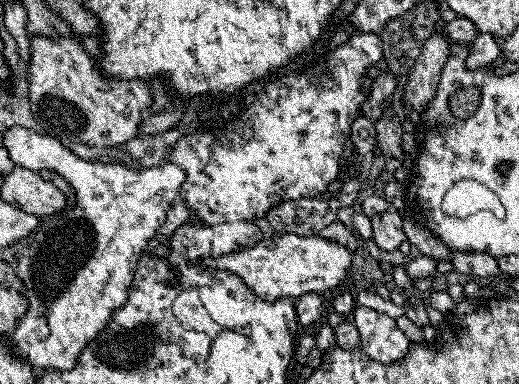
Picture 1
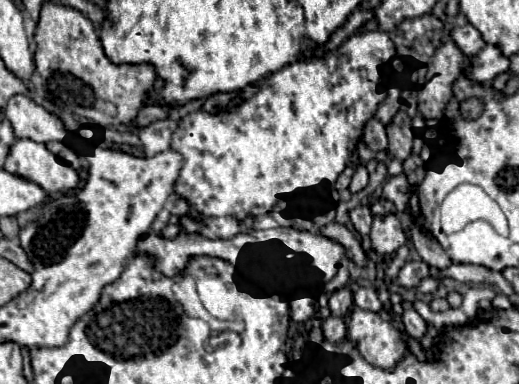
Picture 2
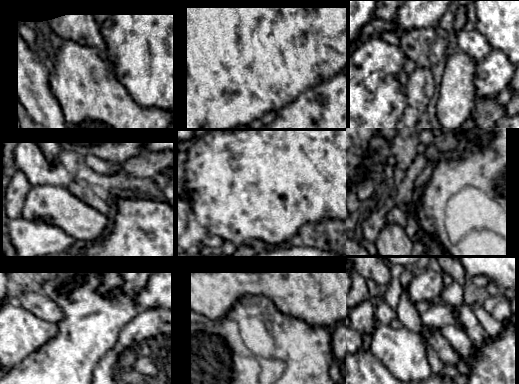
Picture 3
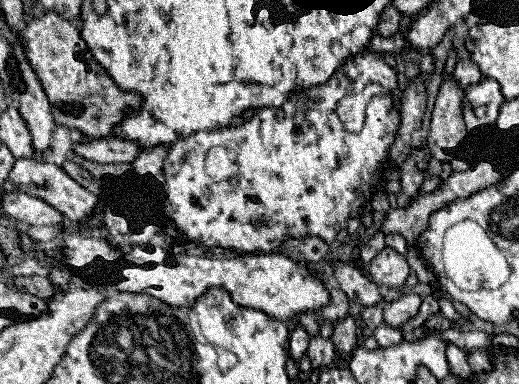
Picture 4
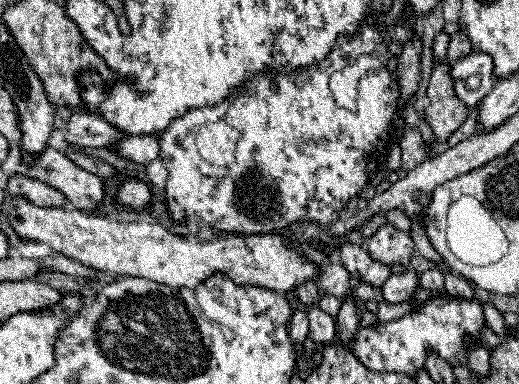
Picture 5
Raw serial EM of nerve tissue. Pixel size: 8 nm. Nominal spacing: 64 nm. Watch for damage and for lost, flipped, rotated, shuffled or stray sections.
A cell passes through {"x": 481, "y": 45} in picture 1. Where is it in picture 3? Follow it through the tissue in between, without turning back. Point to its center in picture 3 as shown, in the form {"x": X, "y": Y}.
{"x": 493, "y": 74}

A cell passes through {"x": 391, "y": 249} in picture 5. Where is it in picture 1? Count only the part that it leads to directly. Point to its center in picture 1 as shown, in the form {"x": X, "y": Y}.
{"x": 389, "y": 235}

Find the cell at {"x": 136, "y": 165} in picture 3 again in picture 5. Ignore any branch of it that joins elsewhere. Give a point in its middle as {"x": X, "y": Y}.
{"x": 86, "y": 130}

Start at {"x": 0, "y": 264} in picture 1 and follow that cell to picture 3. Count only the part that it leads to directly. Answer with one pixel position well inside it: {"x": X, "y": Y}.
{"x": 40, "y": 306}

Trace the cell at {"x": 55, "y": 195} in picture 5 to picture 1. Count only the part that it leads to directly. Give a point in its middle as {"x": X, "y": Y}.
{"x": 3, "y": 225}

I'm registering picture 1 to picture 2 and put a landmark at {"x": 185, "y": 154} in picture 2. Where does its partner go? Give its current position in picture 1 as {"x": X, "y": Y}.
{"x": 180, "y": 170}

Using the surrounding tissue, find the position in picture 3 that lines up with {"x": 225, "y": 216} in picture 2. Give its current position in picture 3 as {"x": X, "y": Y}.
{"x": 249, "y": 237}

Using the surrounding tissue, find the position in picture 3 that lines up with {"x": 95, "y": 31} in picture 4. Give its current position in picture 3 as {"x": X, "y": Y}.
{"x": 112, "y": 53}

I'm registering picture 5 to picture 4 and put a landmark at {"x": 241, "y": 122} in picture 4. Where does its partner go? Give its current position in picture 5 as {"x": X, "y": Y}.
{"x": 236, "y": 99}

